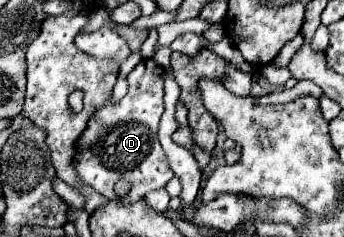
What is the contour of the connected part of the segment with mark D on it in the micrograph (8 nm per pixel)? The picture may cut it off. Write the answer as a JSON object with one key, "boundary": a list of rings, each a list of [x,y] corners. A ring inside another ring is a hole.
{"boundary":[[[143,59],[129,73],[129,93],[117,105],[107,101],[107,107],[99,109],[99,113],[91,117],[87,133],[83,133],[83,141],[79,141],[79,153],[75,161],[79,179],[107,199],[115,199],[113,185],[117,179],[129,179],[133,183],[131,193],[123,197],[123,203],[139,201],[149,191],[163,189],[173,179],[167,155],[163,153],[163,147],[157,139],[159,121],[165,109],[163,73],[163,67],[159,67],[153,59]]]}

